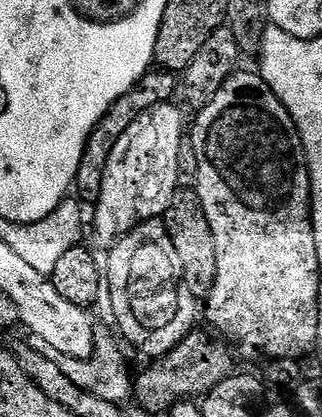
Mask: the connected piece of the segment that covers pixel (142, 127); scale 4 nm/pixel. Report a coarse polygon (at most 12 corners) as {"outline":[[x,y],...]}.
{"outline":[[158,105],[117,139],[93,229],[107,241],[177,200],[183,113]]}

